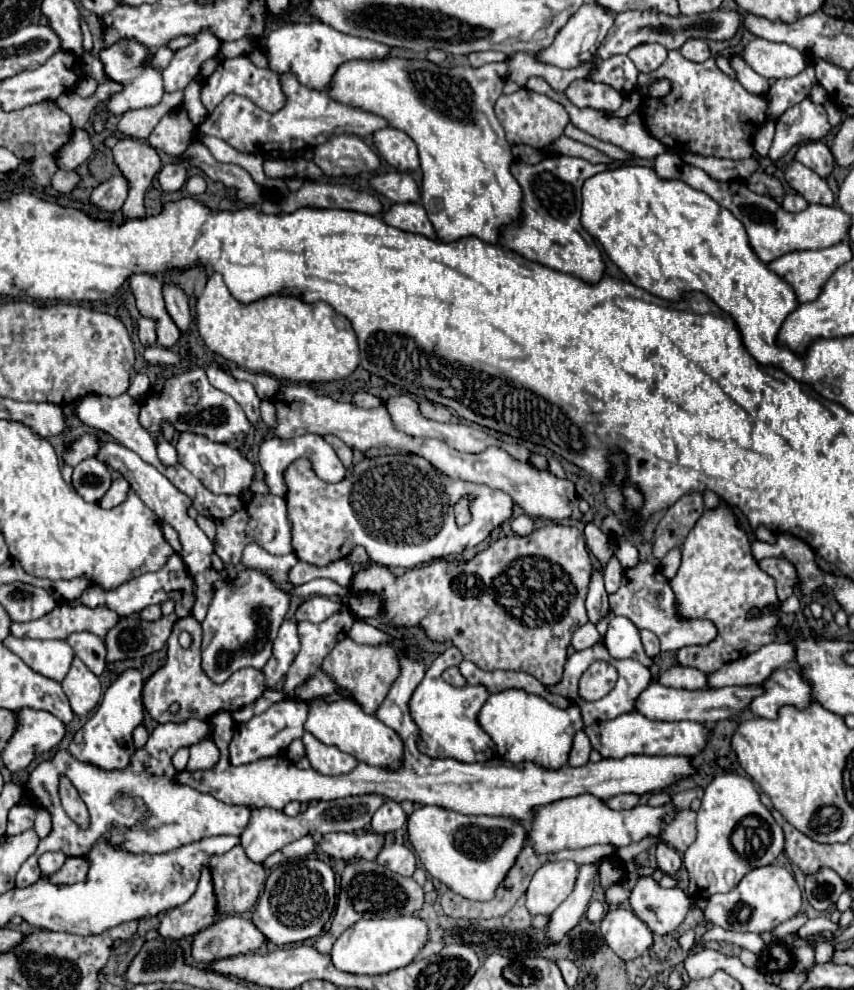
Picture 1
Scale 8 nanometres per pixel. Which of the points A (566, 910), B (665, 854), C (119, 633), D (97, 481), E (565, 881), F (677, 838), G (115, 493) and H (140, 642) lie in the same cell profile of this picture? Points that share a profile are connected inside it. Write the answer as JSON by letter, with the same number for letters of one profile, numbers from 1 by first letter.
{"A":1,"B":2,"C":3,"D":4,"E":5,"F":6,"G":7,"H":3}

